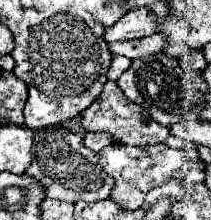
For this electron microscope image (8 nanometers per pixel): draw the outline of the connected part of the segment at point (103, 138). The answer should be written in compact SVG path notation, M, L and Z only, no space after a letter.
M101 131L99 132L88 132L86 133L84 139L84 145L95 152L100 152L103 147L107 145L111 145L113 143L113 139L111 139L111 135L103 135Z

